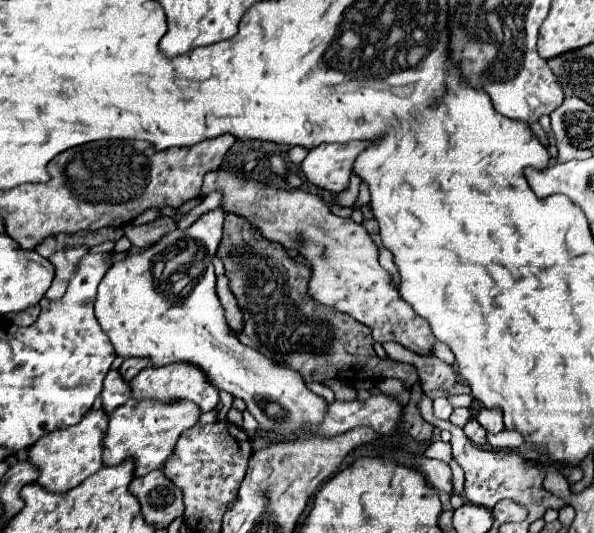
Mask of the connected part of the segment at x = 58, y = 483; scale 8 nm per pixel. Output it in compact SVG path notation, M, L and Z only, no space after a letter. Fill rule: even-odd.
M88 411L80 423L72 425L72 429L62 429L60 433L50 433L50 437L42 437L28 451L28 461L38 467L40 477L36 483L50 493L66 493L80 485L86 477L94 475L102 467L100 441L104 437L104 425L108 415L100 411Z

